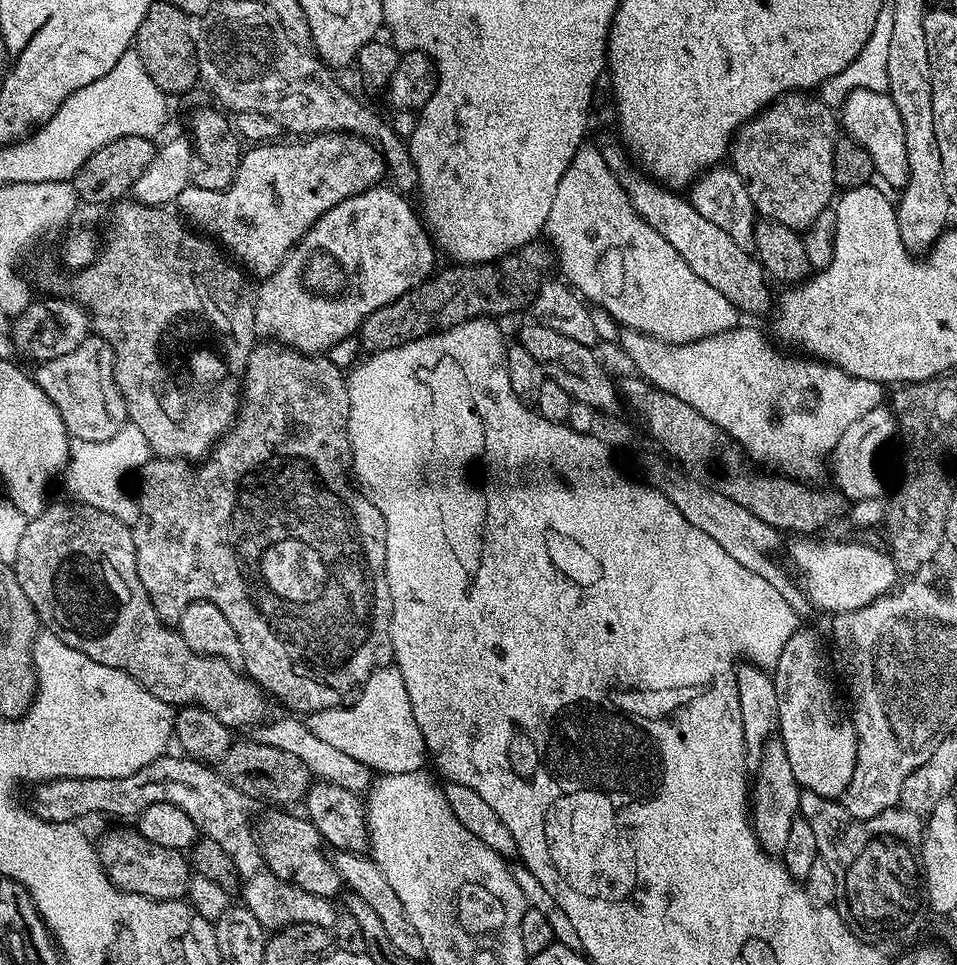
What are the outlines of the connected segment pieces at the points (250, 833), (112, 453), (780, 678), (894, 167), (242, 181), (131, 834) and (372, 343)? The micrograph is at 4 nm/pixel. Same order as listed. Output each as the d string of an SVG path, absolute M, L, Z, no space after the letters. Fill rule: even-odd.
M165 754L157 758L154 762L150 762L150 766L142 766L142 770L138 770L134 774L126 774L122 778L102 778L98 774L60 774L57 780L48 780L45 784L40 784L36 789L32 792L32 804L30 803L31 811L35 812L37 816L41 816L43 820L49 820L50 822L58 822L59 824L71 824L73 822L79 821L79 816L88 816L91 812L101 812L104 816L132 816L132 818L139 817L140 813L144 811L144 809L149 808L154 802L170 802L170 806L178 806L178 810L186 810L186 814L190 814L190 818L194 823L196 823L197 829L203 835L208 836L214 842L218 842L218 846L222 846L222 850L226 850L226 854L232 858L236 869L239 874L239 882L240 882L240 891L239 897L244 898L246 902L252 902L248 900L305 900L306 902L311 901L313 899L312 895L309 891L302 889L302 887L298 887L296 884L286 883L284 880L280 880L277 878L275 874L270 870L268 866L266 866L266 862L264 860L264 856L261 854L259 841L256 839L254 835L253 825L250 823L248 825L248 811L251 808L254 808L253 801L249 800L246 794L242 794L235 788L235 786L230 783L229 780L224 779L223 776L220 775L219 771L215 767L209 766L207 764L201 764L199 760L194 760L191 758L185 758L183 755L175 754L176 756L172 756L173 754Z
M131 422L125 423L123 428L114 434L114 438L106 438L106 442L86 442L72 440L68 445L68 463L66 477L68 488L76 492L75 499L86 506L94 506L98 510L106 510L110 518L118 518L118 522L134 526L138 522L140 505L124 493L120 483L127 472L135 473L150 459L150 449L146 438L142 438L142 430Z
M804 626L797 627L774 662L774 679L780 715L778 738L786 746L790 770L794 770L794 778L803 791L834 800L843 797L850 786L850 778L854 778L858 742L849 709L845 701L844 704L840 701L840 692L832 677L832 664L828 661L830 648L826 640L825 644L818 633Z
M854 90L844 100L844 107L839 109L838 120L846 131L847 139L858 142L870 154L872 167L890 186L897 190L904 189L908 180L906 139L903 133L902 117L891 100L888 92L874 90Z
M326 132L296 142L300 144L280 143L265 142L249 147L249 152L247 149L240 157L240 165L230 186L217 192L189 186L182 190L178 201L181 217L191 221L201 233L209 232L204 234L211 237L237 265L242 266L245 273L253 272L254 275L260 276L259 278L270 277L274 270L278 270L288 251L308 233L310 226L314 226L318 218L322 218L322 214L338 206L338 202L346 202L346 198L362 194L368 188L377 187L386 172L384 162L376 149L359 136Z
M135 827L112 828L101 834L94 847L108 880L121 892L133 892L151 900L179 900L187 893L190 864L181 849L158 846Z
M534 239L526 246L514 249L499 262L448 267L452 268L441 267L418 286L406 290L406 294L394 298L394 302L378 306L374 314L361 322L358 341L365 348L365 353L390 350L408 340L417 340L432 332L475 320L477 316L501 318L511 312L520 312L523 308L525 311L539 294L540 285L551 273L548 271L554 268L554 253L547 243Z

